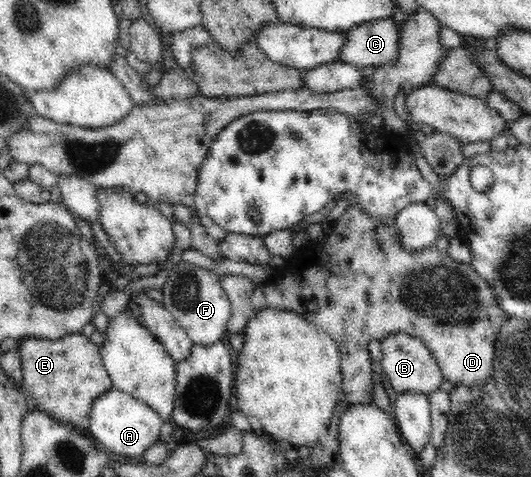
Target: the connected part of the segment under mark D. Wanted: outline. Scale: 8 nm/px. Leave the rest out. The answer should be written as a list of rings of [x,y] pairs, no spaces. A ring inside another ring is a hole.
[[[350,204],[336,221],[332,232],[325,236],[322,245],[310,245],[298,251],[304,266],[298,266],[300,276],[288,286],[280,284],[280,296],[284,298],[264,298],[268,296],[270,286],[258,284],[253,290],[250,302],[254,312],[260,309],[282,309],[298,313],[306,321],[329,334],[337,343],[341,354],[342,390],[345,400],[352,405],[373,404],[372,367],[368,342],[389,337],[393,334],[406,333],[426,343],[435,361],[440,367],[443,378],[454,386],[476,386],[485,383],[494,372],[494,340],[509,316],[498,306],[489,283],[478,276],[470,264],[456,262],[446,251],[438,250],[435,245],[424,250],[406,250],[401,245],[401,232],[398,231],[396,218],[374,218],[368,210]],[[326,288],[328,302],[316,302],[316,294],[322,294]]]

